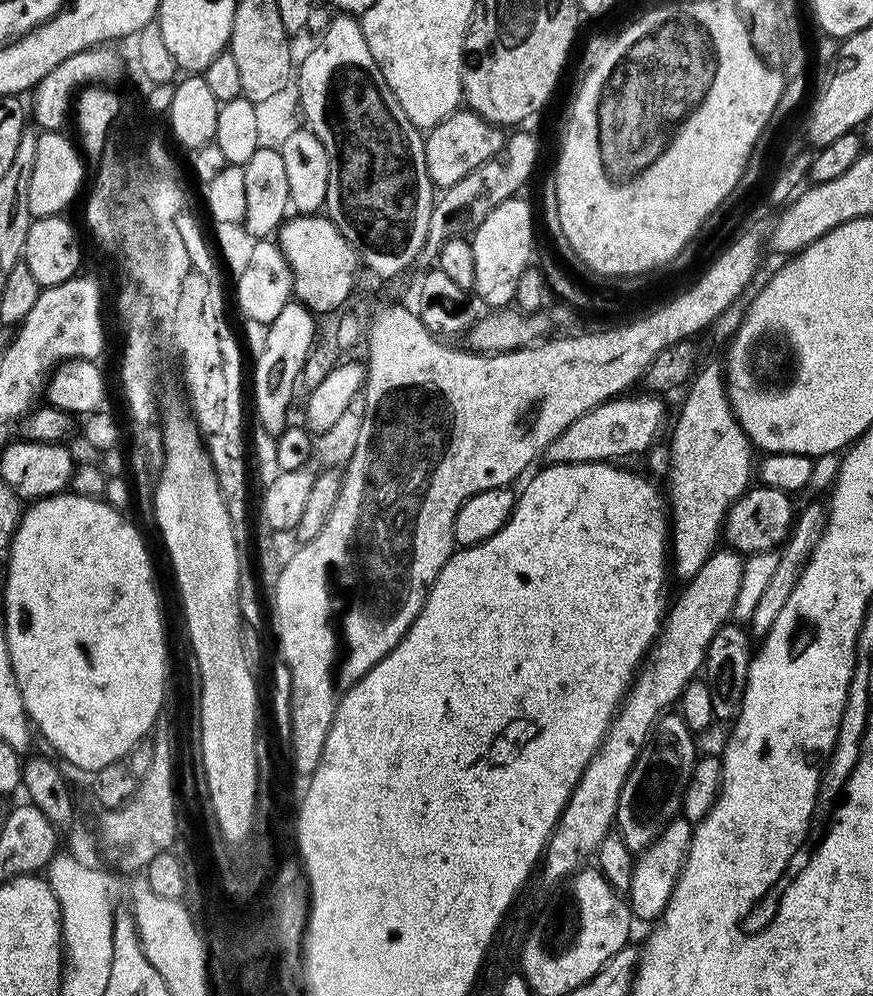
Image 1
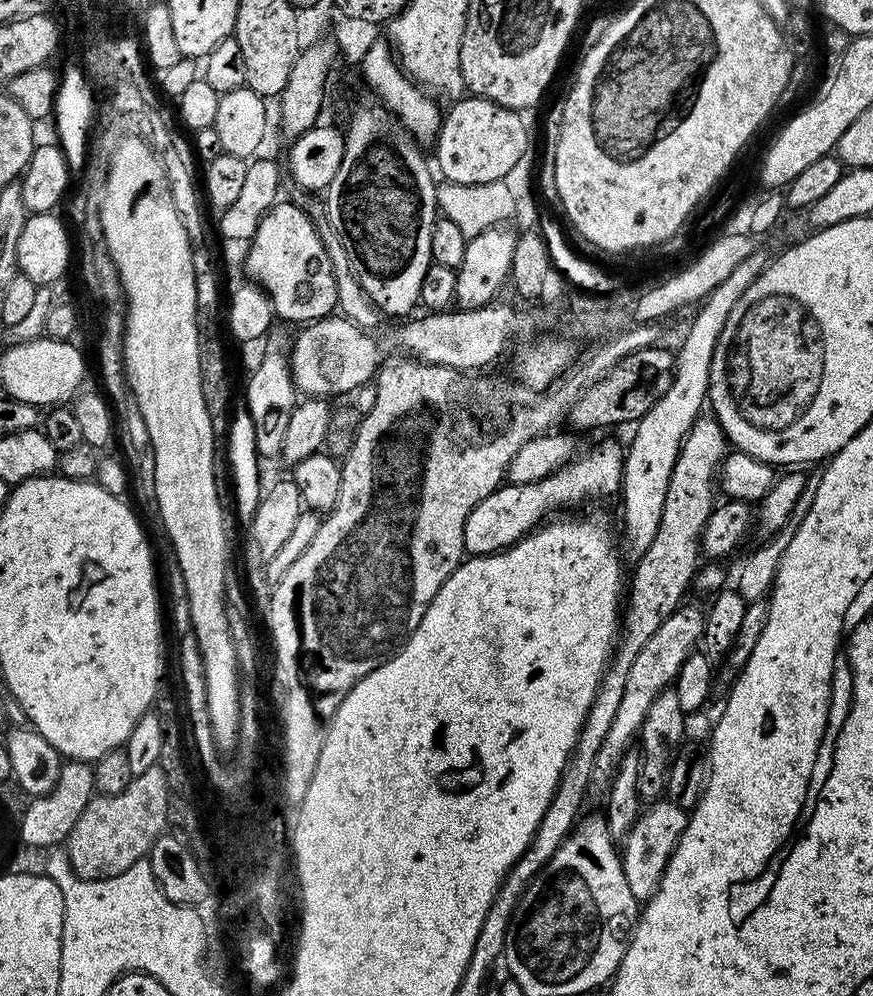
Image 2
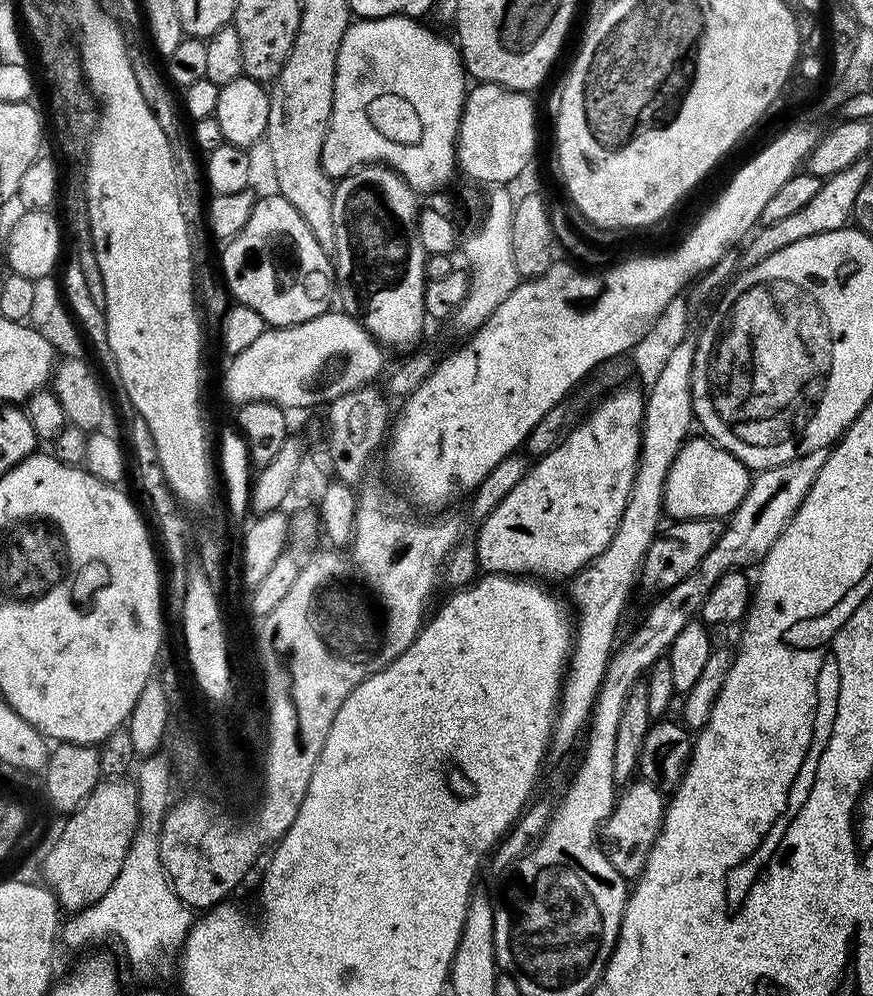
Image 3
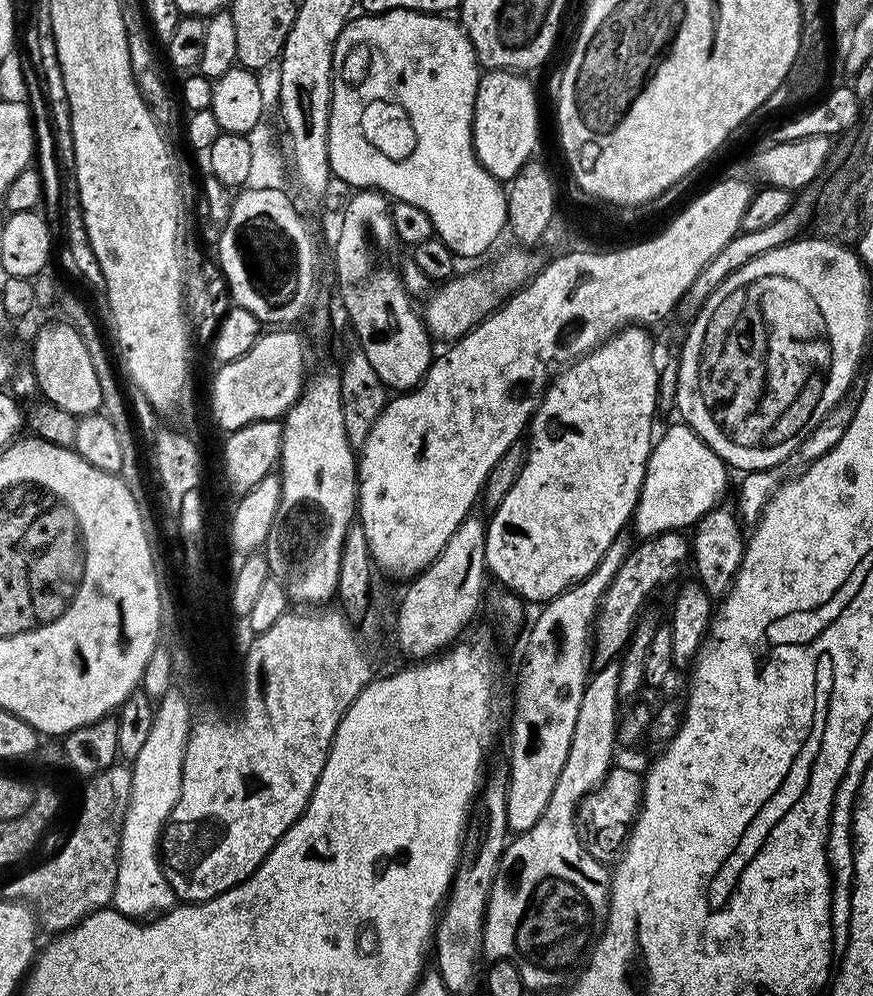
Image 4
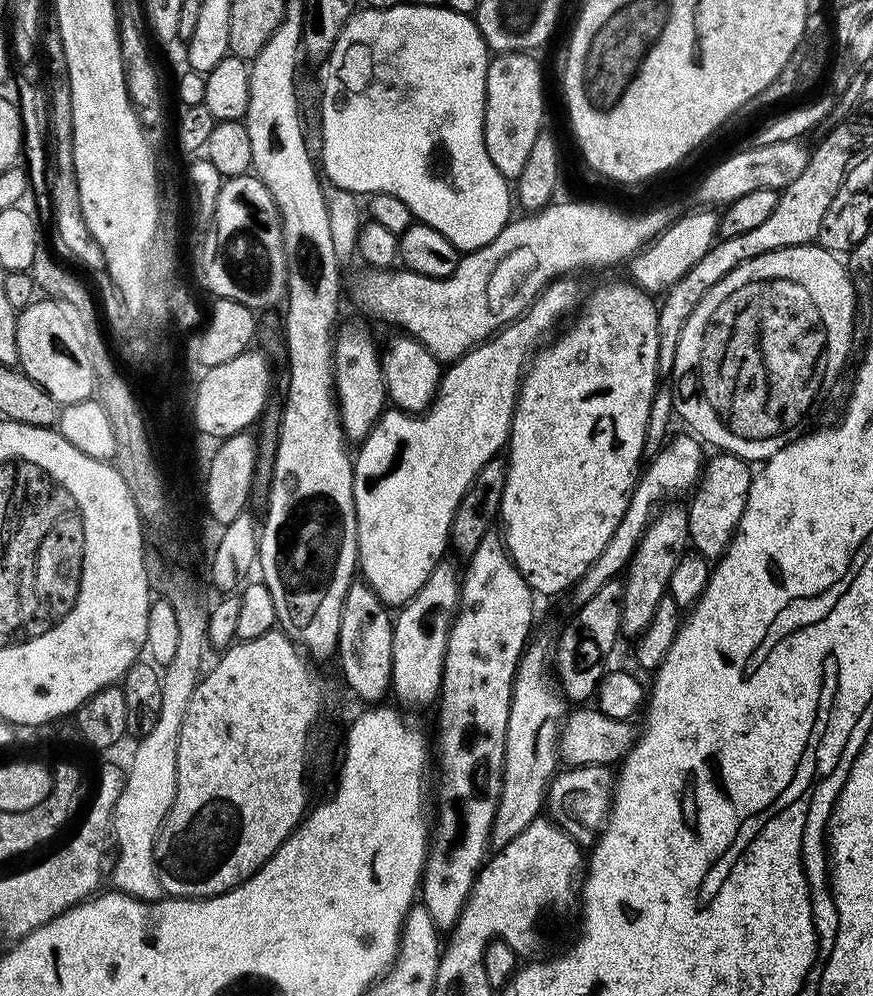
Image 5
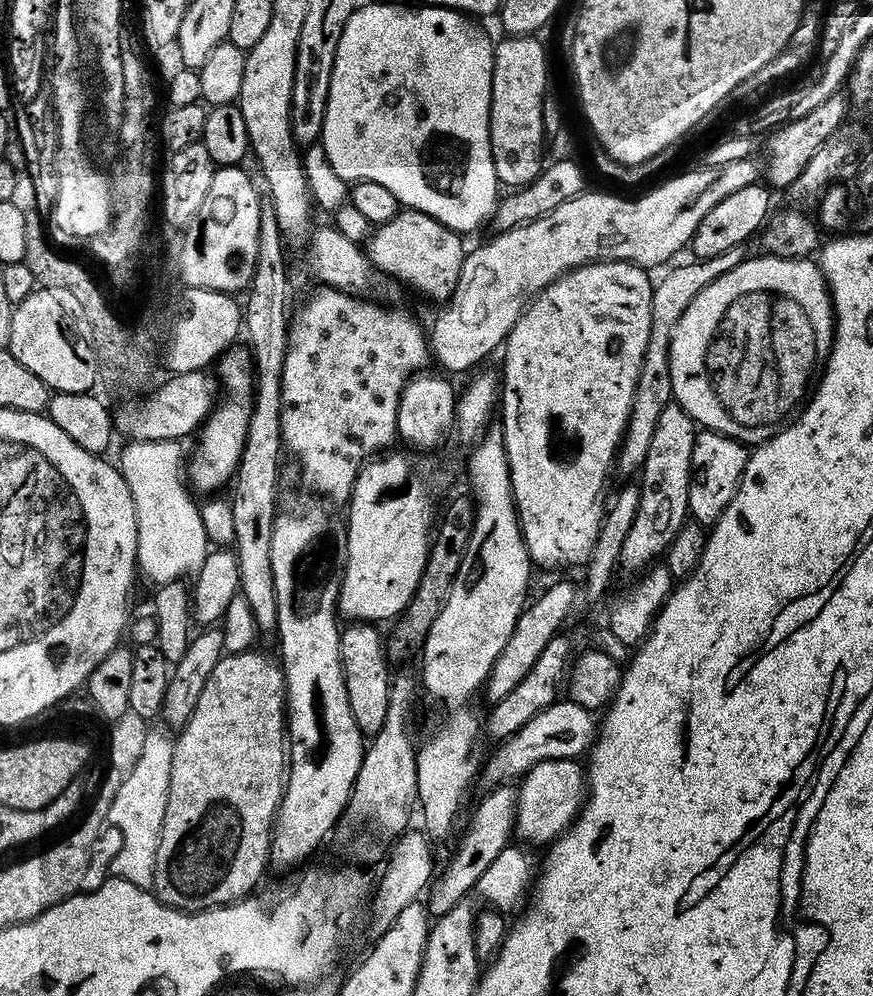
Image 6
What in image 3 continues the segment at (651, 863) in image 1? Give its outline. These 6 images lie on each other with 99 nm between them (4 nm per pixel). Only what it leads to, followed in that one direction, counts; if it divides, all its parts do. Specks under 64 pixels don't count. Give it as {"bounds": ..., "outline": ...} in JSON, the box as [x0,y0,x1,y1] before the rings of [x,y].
{"bounds":[602,778,665,882],"outline":[[[643,778],[633,779],[617,795],[616,805],[604,822],[602,847],[606,858],[610,858],[610,866],[614,866],[614,870],[618,870],[618,874],[623,876],[625,881],[635,882],[644,875],[646,858],[650,858],[650,850],[664,824],[665,807],[665,793]]]}

